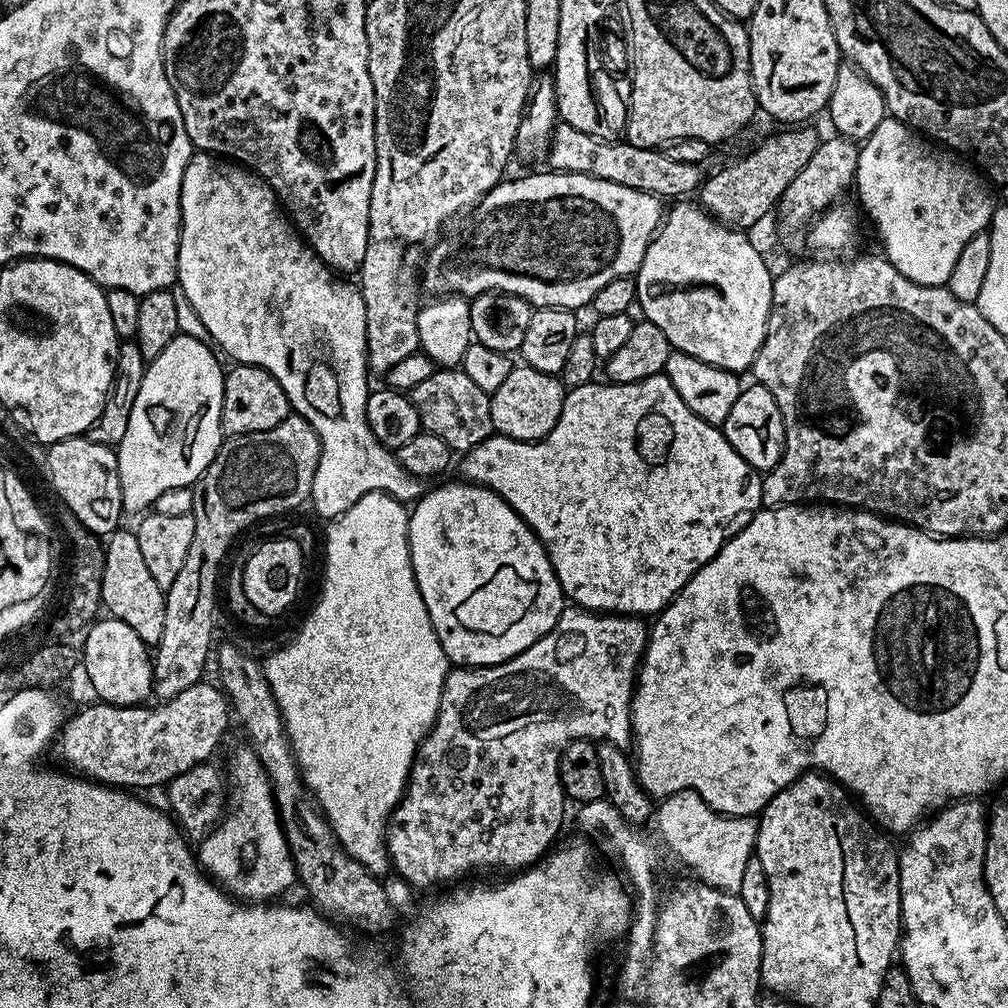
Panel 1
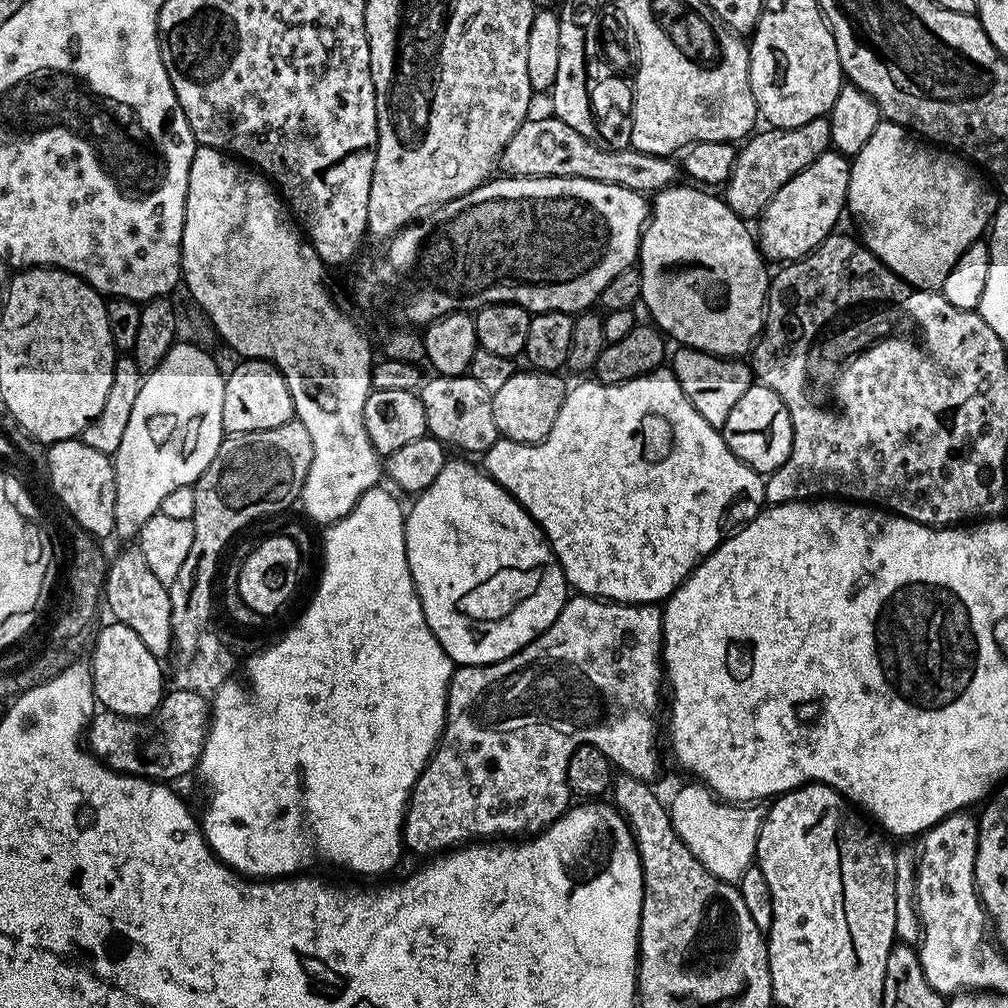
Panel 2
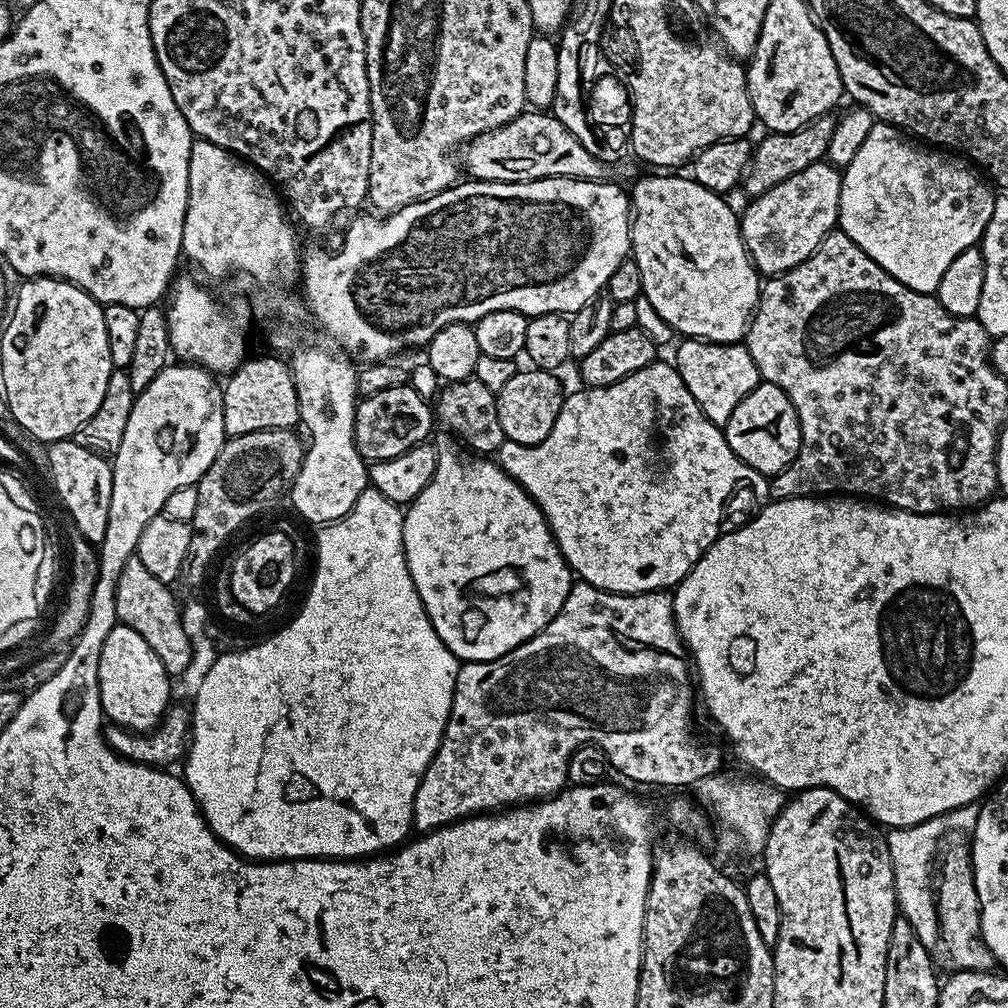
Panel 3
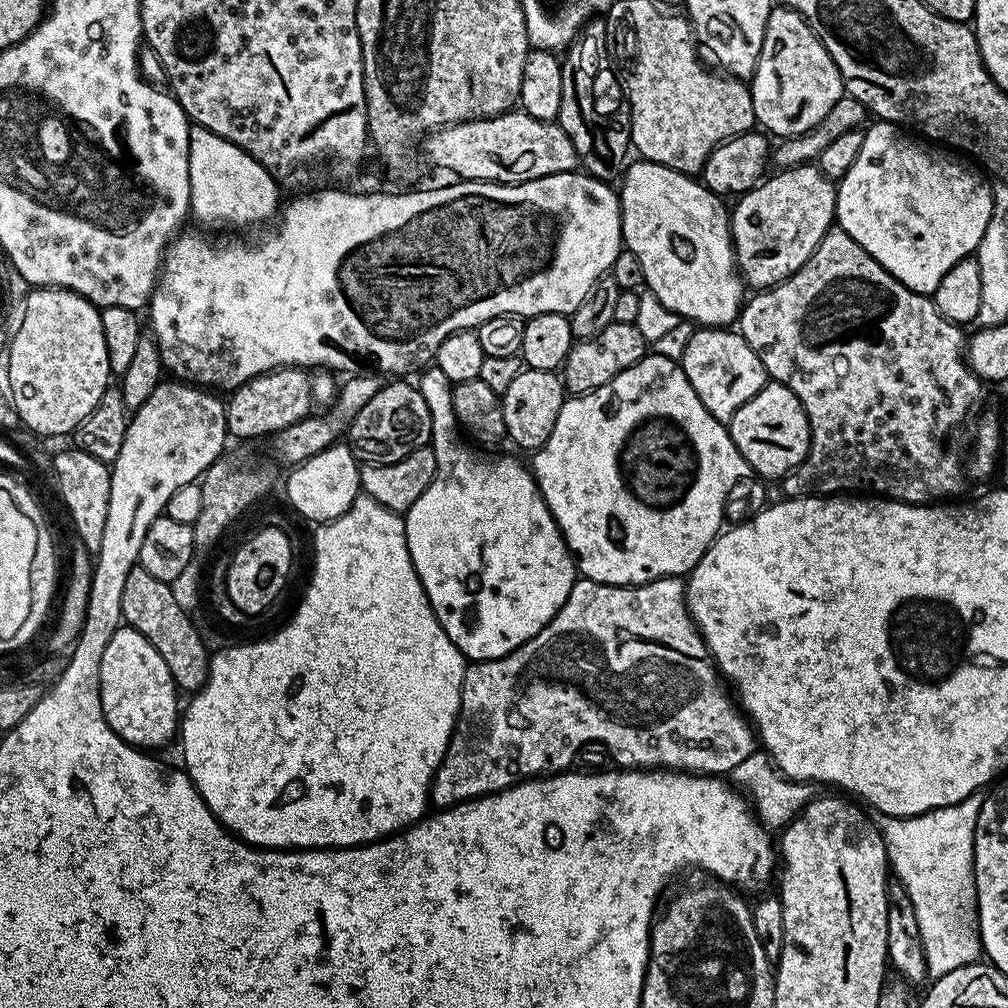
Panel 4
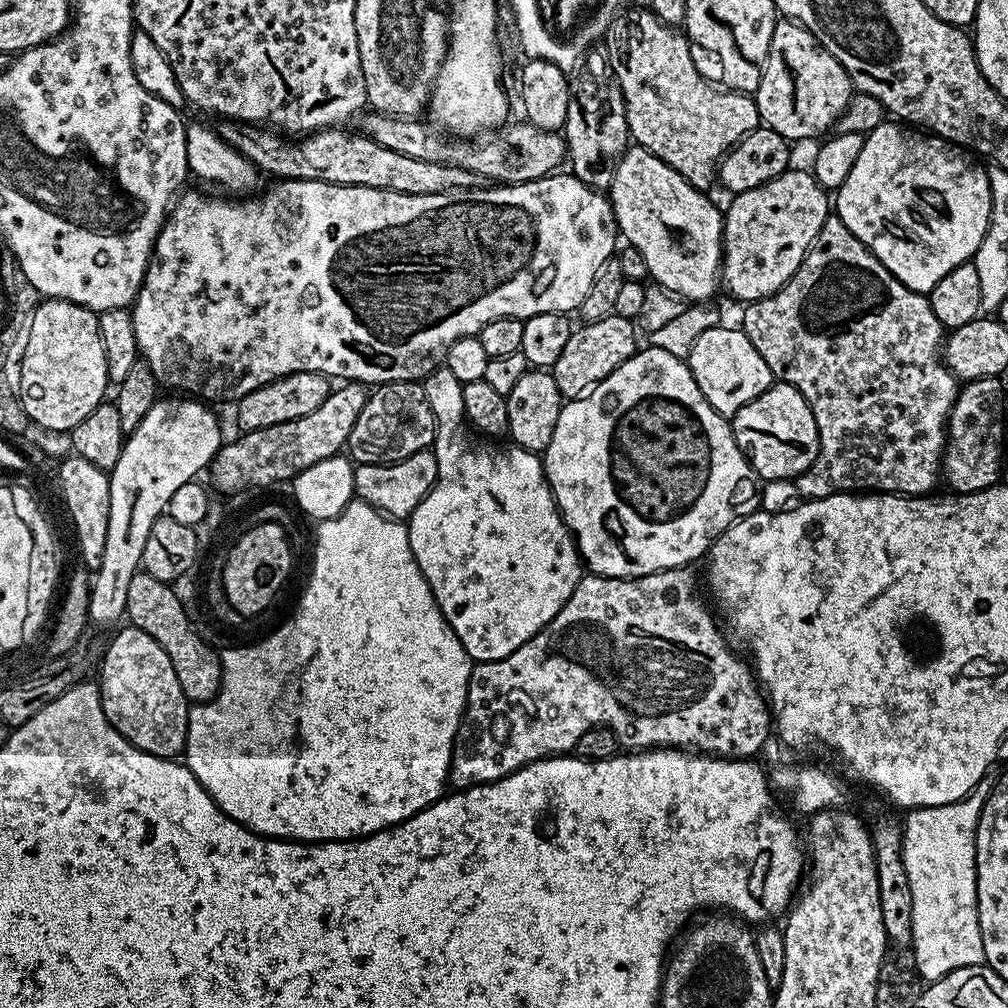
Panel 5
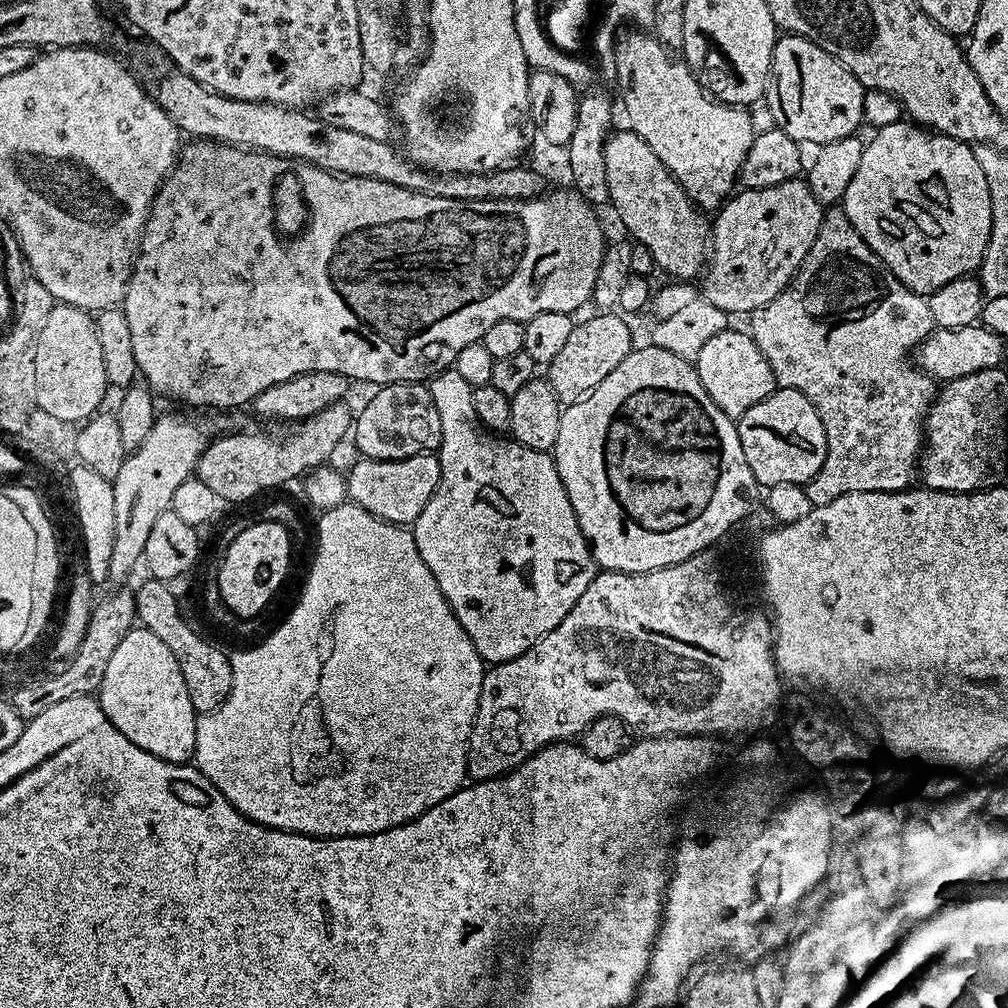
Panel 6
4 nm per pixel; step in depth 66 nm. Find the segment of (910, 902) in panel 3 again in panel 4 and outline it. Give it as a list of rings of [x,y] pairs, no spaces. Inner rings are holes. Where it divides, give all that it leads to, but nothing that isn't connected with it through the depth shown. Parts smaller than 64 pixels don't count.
[[[968,796],[960,804],[917,816],[888,818],[882,824],[884,845],[894,850],[891,871],[914,902],[914,914],[918,914],[928,976],[932,978],[977,963],[982,956],[976,925],[976,873],[972,871],[977,811],[977,797]]]

